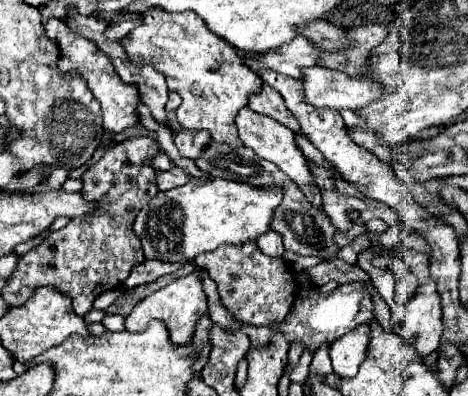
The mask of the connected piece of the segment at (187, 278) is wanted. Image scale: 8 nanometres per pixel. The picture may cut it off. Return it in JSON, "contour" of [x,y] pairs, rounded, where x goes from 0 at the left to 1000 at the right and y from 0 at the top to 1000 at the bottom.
{"contour":[[[419,679],[406,694],[393,694],[376,710],[368,710],[363,720],[338,730],[333,740],[308,750],[286,775],[286,785],[269,801],[269,831],[282,841],[299,841],[299,836],[312,836],[312,826],[325,806],[346,806],[363,826],[368,861],[389,871],[389,866],[402,866],[410,856],[410,846],[419,841],[419,816],[427,811],[427,795],[436,795],[436,785],[444,785],[444,750],[432,725],[432,684]]]}

